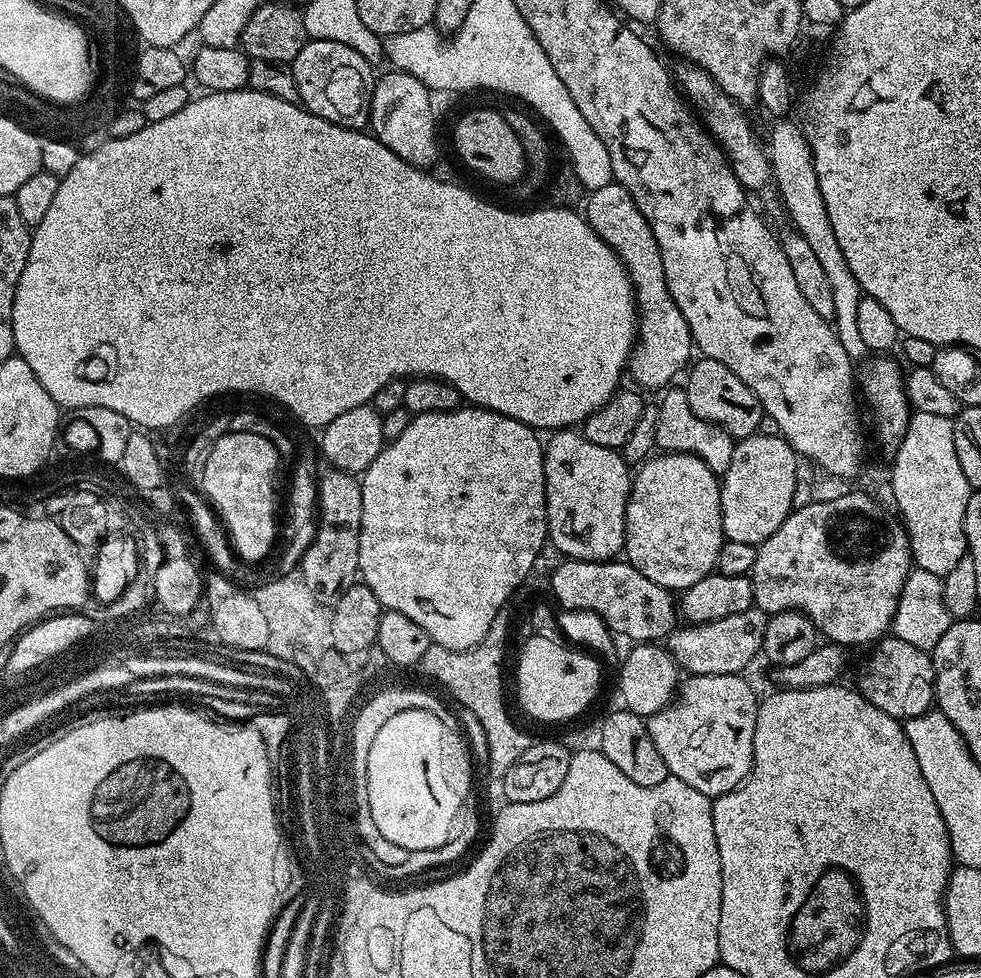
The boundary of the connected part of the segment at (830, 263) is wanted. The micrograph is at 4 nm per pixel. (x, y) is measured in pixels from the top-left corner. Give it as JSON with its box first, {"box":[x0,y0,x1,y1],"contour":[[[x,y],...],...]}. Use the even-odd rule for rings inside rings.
{"box":[766,119,869,362],"contour":[[[777,119],[772,125],[772,133],[766,136],[766,147],[772,162],[774,186],[780,190],[779,201],[783,211],[788,212],[791,227],[814,250],[818,263],[826,269],[826,278],[834,294],[834,327],[838,342],[846,350],[848,357],[860,362],[863,356],[869,355],[866,342],[858,331],[858,302],[862,299],[860,283],[854,274],[850,274],[850,266],[842,254],[842,246],[838,246],[838,238],[834,238],[834,226],[830,226],[830,214],[826,214],[826,202],[822,202],[822,190],[818,190],[818,176],[814,174],[814,158],[810,146],[806,142],[804,132],[795,119]]]}

